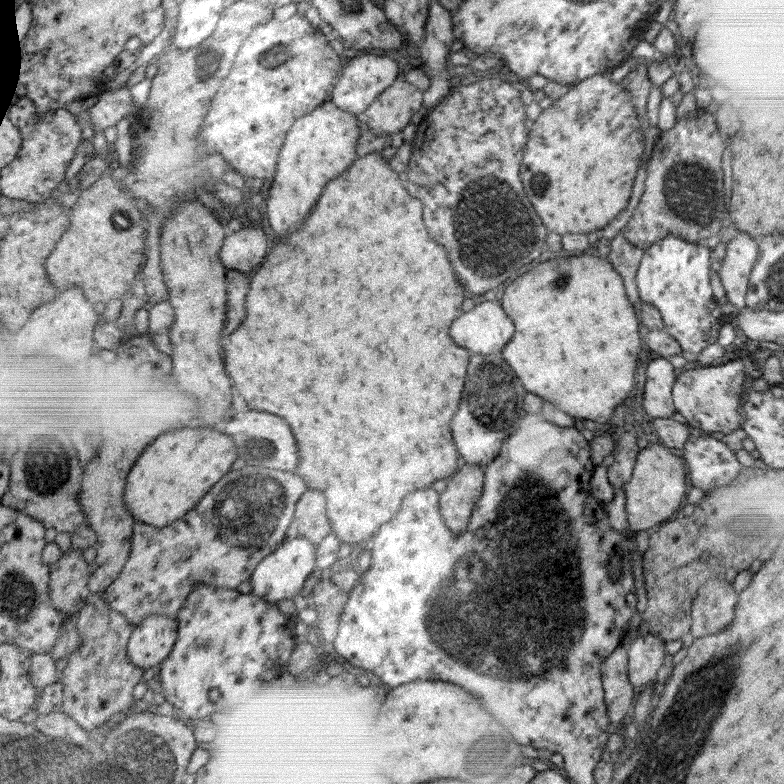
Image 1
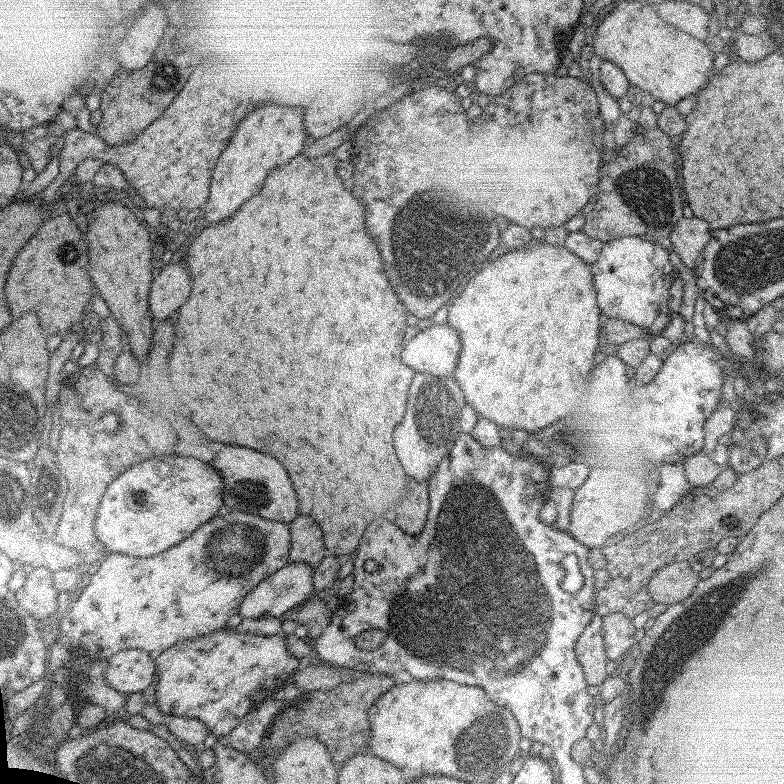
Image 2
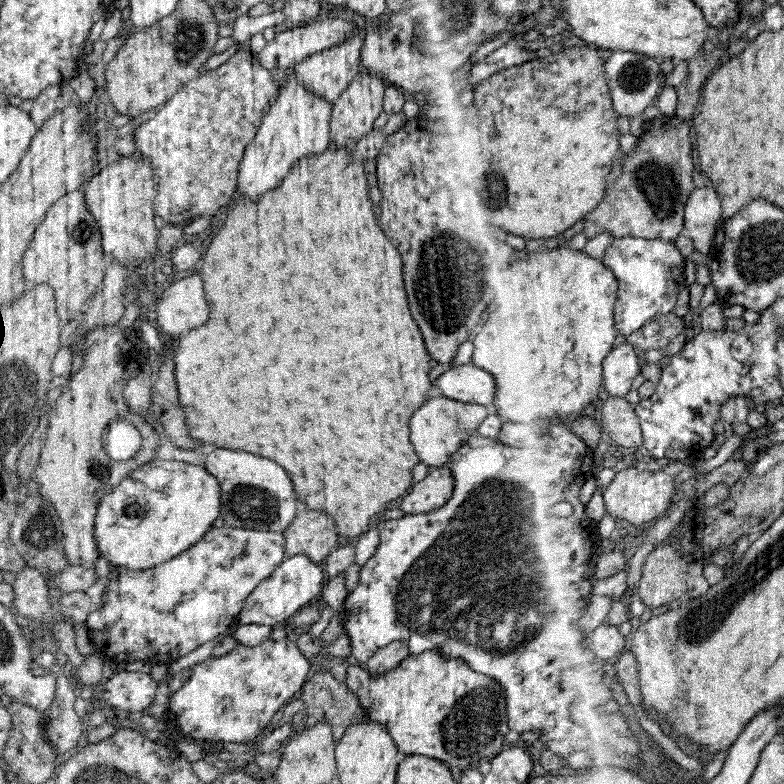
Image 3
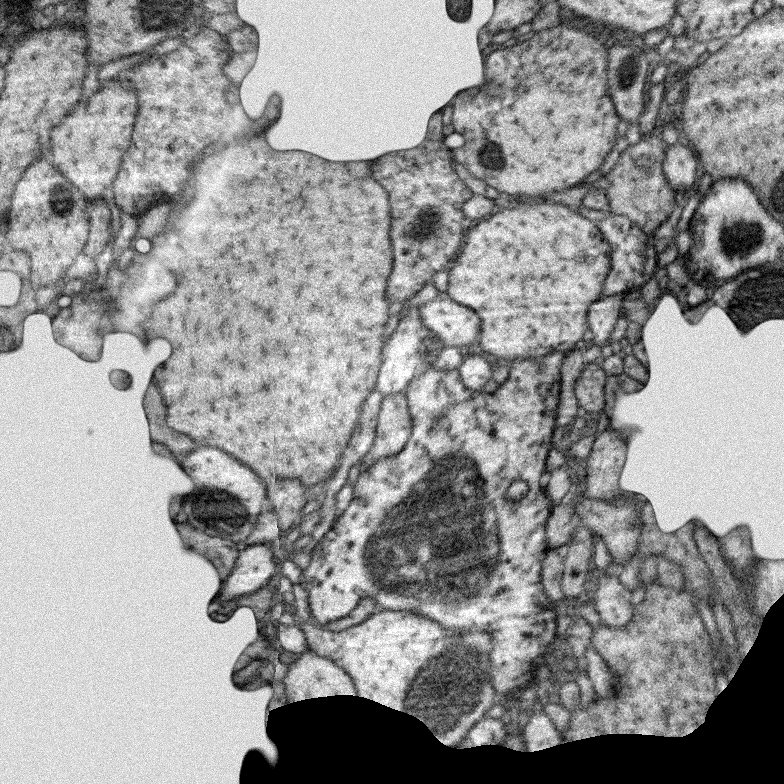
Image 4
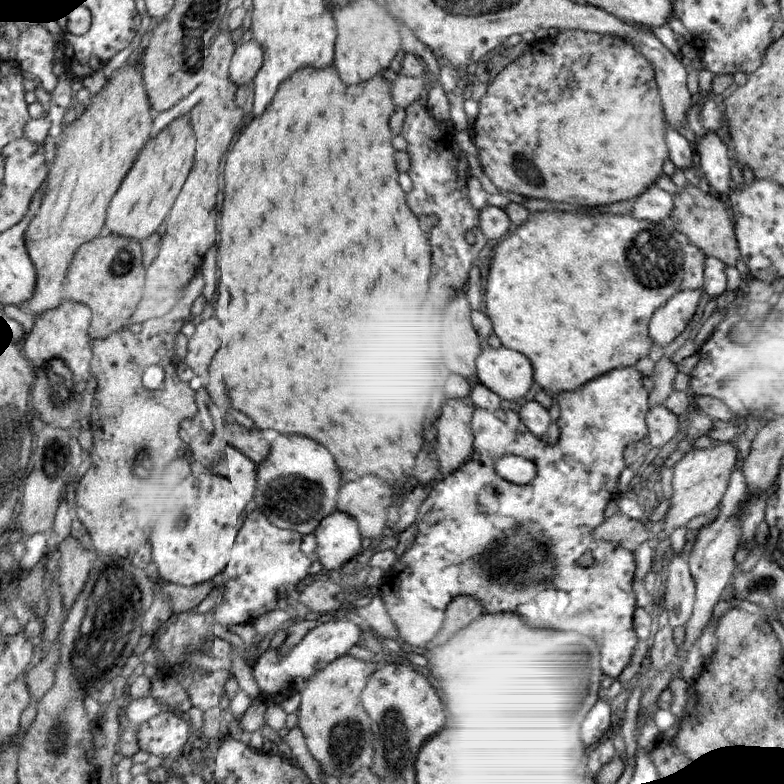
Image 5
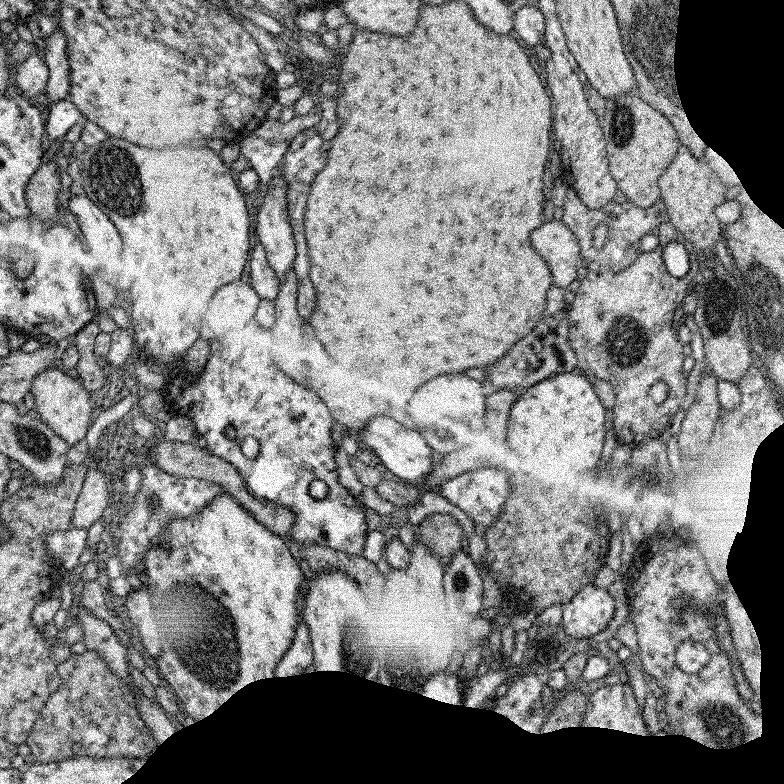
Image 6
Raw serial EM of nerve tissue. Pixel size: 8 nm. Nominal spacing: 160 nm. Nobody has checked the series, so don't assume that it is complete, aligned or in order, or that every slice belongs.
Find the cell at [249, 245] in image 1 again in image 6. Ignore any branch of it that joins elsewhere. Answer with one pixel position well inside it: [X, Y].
[550, 240]

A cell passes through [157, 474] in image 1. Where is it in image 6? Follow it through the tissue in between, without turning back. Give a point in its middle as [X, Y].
[557, 426]

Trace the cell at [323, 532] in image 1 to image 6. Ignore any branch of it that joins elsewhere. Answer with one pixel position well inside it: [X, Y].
[351, 401]

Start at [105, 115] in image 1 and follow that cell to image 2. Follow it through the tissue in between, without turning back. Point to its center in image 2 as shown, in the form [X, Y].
[174, 159]

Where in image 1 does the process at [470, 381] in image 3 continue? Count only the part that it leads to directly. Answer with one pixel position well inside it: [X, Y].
[484, 329]

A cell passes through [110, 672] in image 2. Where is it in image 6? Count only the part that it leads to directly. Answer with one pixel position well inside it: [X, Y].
[588, 611]

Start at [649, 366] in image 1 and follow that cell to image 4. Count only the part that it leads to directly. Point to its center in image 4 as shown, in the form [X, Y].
[601, 317]

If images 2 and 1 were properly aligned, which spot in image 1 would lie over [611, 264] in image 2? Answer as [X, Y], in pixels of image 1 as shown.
[657, 271]

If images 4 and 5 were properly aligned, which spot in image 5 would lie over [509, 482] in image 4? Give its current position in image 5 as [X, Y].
[587, 512]

